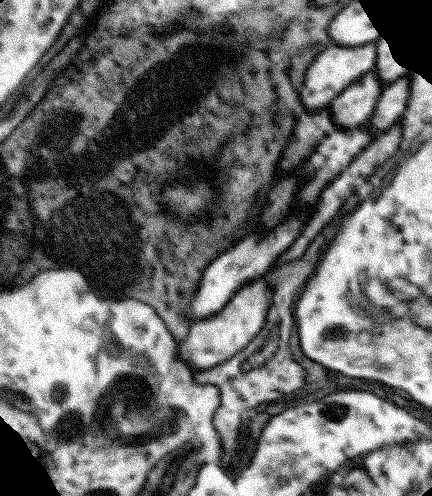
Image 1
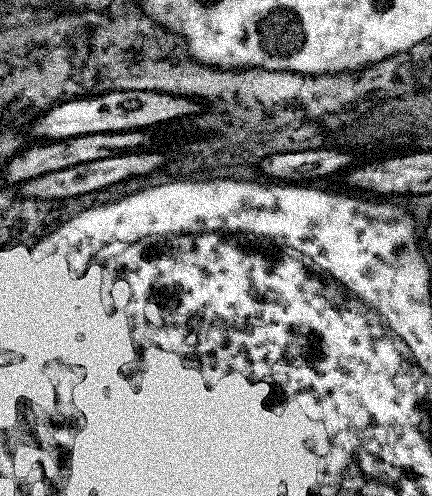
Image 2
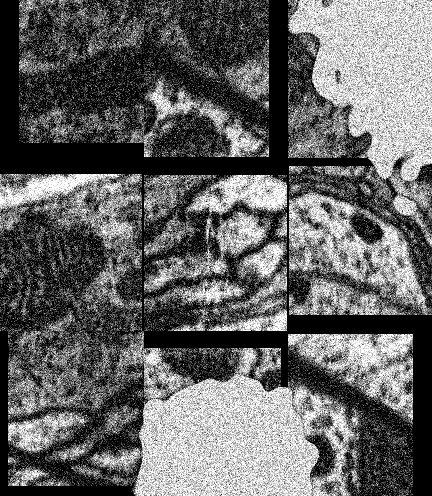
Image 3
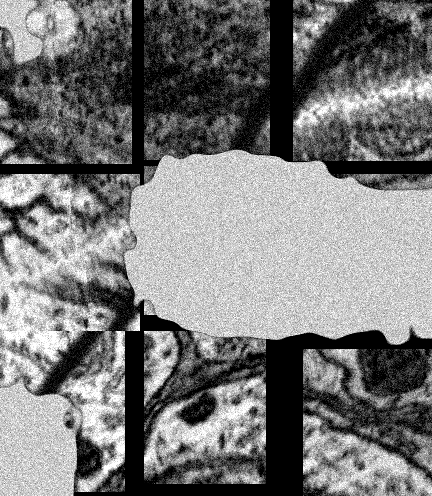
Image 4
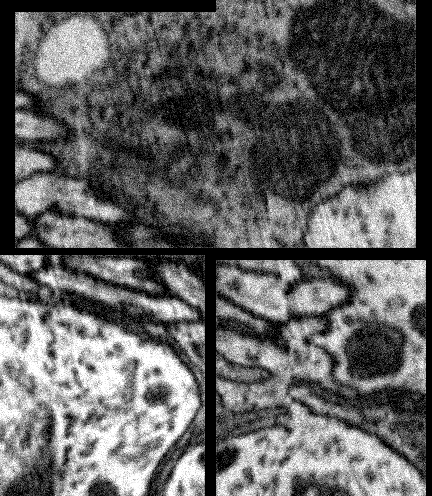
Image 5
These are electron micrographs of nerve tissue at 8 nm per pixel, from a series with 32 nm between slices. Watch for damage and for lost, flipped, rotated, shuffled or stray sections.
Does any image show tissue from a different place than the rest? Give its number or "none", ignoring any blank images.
2

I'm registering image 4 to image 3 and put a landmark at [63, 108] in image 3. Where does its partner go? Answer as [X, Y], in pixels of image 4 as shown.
[222, 117]

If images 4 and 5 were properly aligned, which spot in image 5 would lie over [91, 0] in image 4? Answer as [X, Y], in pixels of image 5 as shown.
[117, 20]

